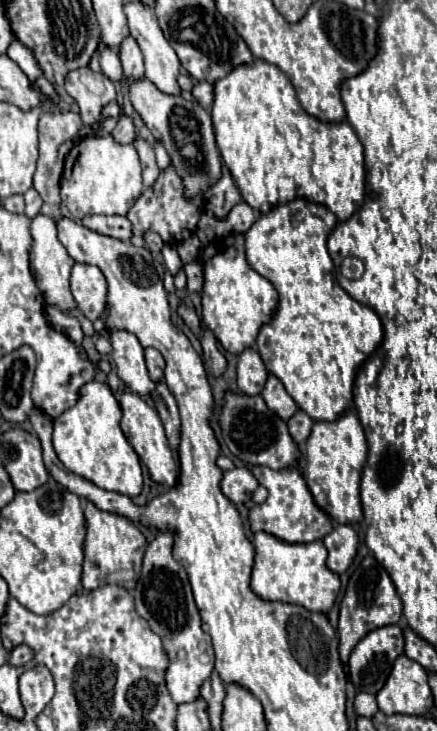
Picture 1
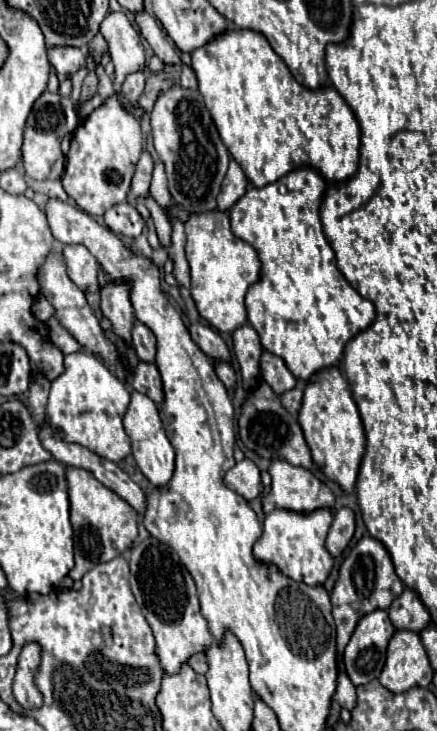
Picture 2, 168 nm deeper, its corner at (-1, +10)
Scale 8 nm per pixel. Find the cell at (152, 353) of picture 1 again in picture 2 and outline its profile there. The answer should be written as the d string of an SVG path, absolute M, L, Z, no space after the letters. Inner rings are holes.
M135 320L135 324L133 324L131 340L133 340L133 346L137 350L139 360L143 360L143 362L153 362L155 360L155 336L139 320Z

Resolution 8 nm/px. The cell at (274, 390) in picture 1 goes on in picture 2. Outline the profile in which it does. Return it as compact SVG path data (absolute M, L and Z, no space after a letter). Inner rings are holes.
M263 350L263 354L261 354L259 370L275 394L283 394L285 390L291 390L297 386L297 378L291 374L291 370L285 366L285 362L267 350Z

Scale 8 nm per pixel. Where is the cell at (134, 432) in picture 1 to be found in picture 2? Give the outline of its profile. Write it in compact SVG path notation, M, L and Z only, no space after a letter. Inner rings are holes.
M131 392L131 404L129 404L129 410L123 418L123 424L125 424L125 432L127 436L131 438L131 452L133 452L133 458L137 462L137 468L143 472L143 476L155 486L155 488L161 488L163 484L167 484L173 476L173 468L175 468L175 450L163 430L163 424L161 424L161 418L159 418L159 410L157 410L157 404L141 394L141 392Z

